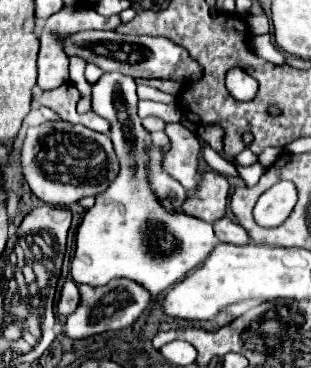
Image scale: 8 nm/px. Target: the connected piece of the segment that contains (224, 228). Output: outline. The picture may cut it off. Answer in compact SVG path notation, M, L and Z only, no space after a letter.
M229 218L217 220L213 224L213 228L215 228L215 236L219 242L229 242L229 244L247 244L249 242L247 230Z

